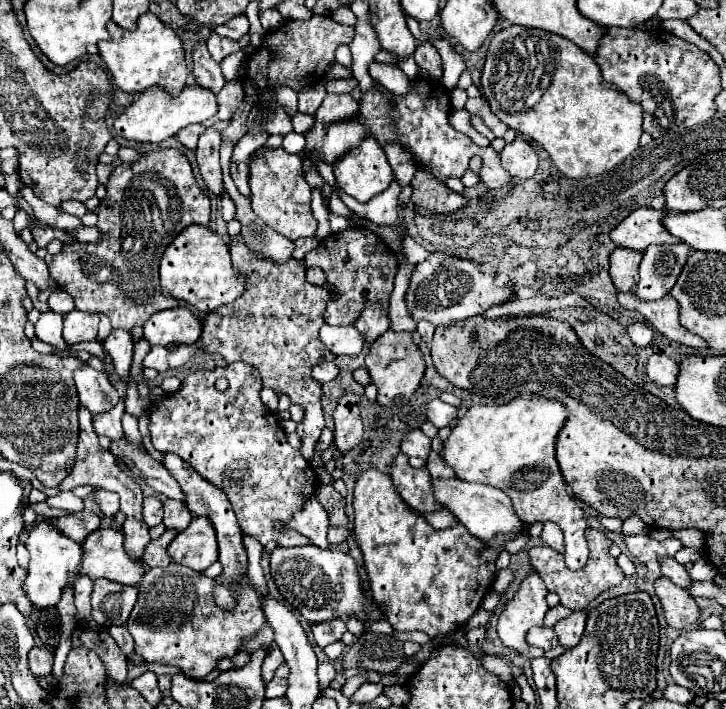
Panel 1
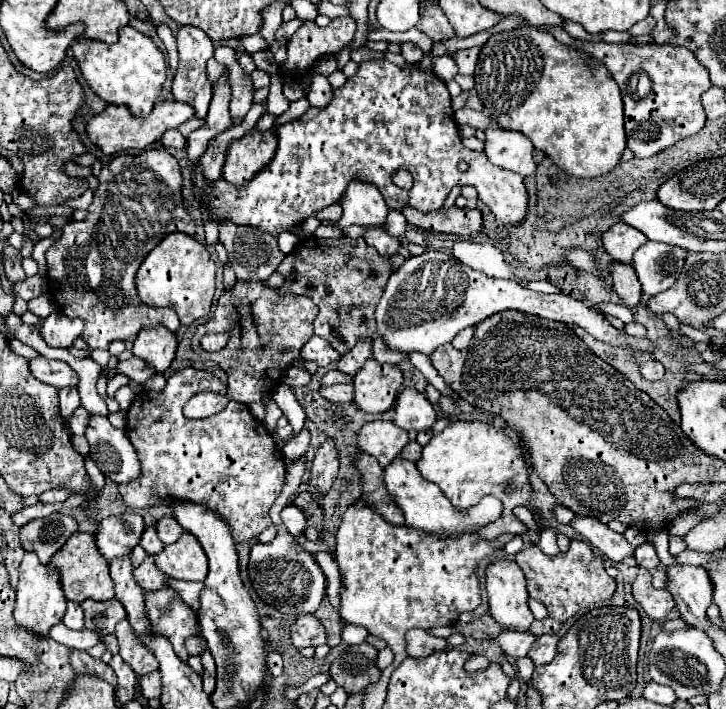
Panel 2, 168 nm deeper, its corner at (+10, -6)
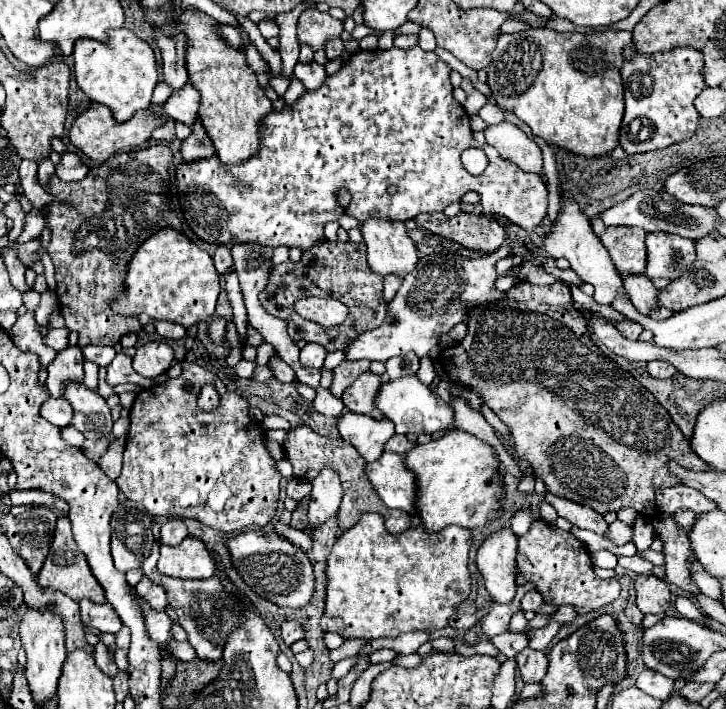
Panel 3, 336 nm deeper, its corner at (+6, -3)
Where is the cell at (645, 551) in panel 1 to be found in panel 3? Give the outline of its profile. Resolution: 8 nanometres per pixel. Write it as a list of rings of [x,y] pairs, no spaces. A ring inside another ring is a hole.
[[[546,493],[544,499],[558,511],[560,517],[568,519],[572,525],[576,525],[580,529],[590,529],[590,531],[594,531],[598,535],[606,533],[608,523],[594,509],[590,509],[586,505],[580,505],[580,503],[574,503],[570,499],[564,499],[564,497],[556,497],[552,493]]]

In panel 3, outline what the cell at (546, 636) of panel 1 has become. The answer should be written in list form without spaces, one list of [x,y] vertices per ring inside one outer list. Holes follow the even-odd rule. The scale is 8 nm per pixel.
[[[506,631],[506,633],[500,633],[500,635],[492,637],[492,643],[494,643],[494,647],[496,647],[502,655],[506,655],[506,657],[516,657],[518,651],[522,651],[522,649],[528,645],[528,635]]]

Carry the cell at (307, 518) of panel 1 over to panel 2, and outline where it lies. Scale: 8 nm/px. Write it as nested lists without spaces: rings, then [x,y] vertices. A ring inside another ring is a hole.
[[[286,506],[282,512],[282,522],[286,526],[286,530],[290,530],[290,534],[294,534],[294,538],[300,538],[304,534],[304,530],[308,528],[308,522],[306,522],[306,514],[302,508],[298,506]]]

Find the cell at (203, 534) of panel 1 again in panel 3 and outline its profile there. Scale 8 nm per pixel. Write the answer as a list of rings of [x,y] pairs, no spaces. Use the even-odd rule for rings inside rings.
[[[186,537],[176,547],[160,545],[158,571],[178,579],[208,579],[216,573],[216,563],[200,539]]]

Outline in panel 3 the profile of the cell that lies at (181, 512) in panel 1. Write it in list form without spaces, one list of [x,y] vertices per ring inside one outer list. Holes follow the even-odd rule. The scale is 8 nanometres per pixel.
[[[170,519],[162,525],[162,543],[164,545],[178,545],[188,537],[188,529],[184,521],[180,519]]]

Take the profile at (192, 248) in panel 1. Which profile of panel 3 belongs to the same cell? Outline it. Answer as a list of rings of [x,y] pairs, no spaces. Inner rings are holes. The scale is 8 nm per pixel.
[[[170,227],[156,231],[136,249],[128,263],[124,289],[128,295],[126,301],[110,303],[116,313],[124,317],[146,313],[150,319],[174,321],[184,327],[192,327],[212,317],[220,293],[212,257],[194,245],[186,235]]]

